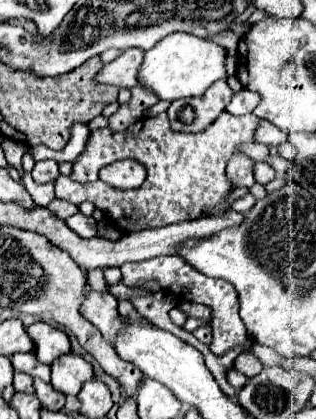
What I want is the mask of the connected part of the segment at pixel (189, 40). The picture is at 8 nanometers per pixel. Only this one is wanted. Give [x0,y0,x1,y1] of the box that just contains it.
[138,32,226,102]

